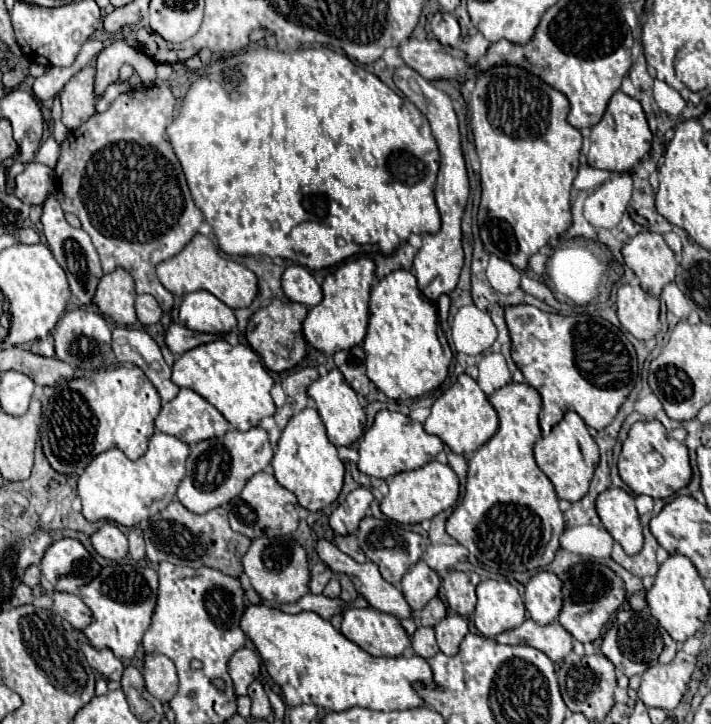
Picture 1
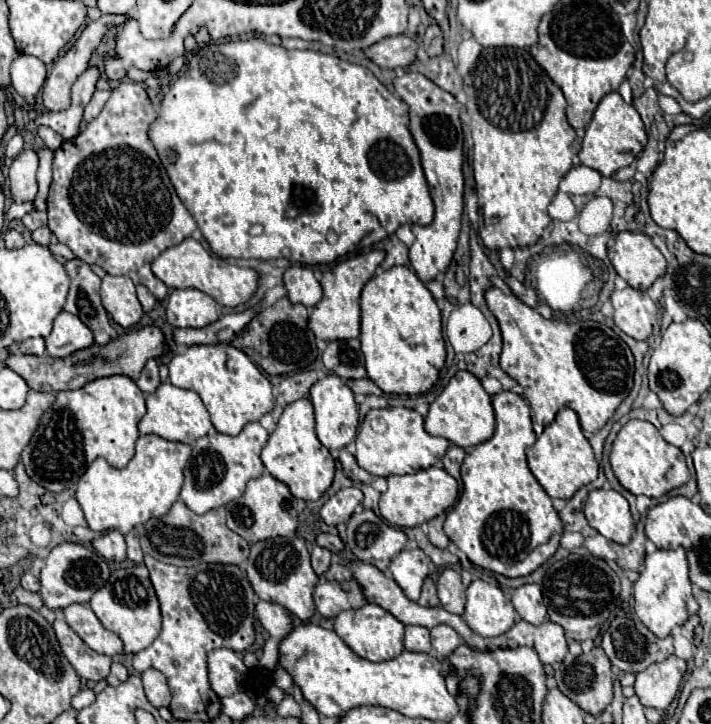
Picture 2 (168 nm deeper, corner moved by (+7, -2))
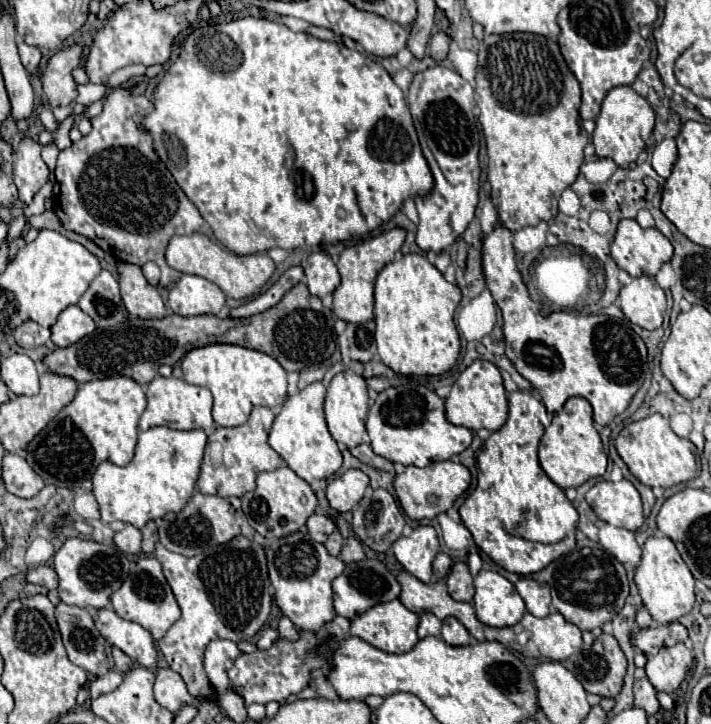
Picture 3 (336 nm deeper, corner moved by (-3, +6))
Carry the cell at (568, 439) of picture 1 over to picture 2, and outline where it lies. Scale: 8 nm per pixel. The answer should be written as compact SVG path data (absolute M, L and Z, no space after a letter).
M562 409L556 415L554 423L550 423L536 439L536 443L526 451L526 455L530 471L550 497L568 501L580 487L592 483L598 477L598 463L594 459L594 451L586 437L580 433L578 415L572 409Z

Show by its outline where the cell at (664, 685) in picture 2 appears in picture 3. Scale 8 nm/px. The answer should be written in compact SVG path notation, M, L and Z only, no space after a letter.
M676 643L674 647L664 647L658 655L648 657L646 675L658 691L672 693L684 681L692 663L692 651L686 649L684 643Z

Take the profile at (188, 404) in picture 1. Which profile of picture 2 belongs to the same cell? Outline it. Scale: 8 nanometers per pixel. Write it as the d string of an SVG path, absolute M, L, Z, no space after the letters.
M170 381L162 383L154 393L146 397L146 415L138 423L138 429L142 435L154 433L168 441L180 441L180 443L192 443L198 437L204 437L212 429L210 415L202 403L202 399L194 391L186 391L180 387L174 387Z

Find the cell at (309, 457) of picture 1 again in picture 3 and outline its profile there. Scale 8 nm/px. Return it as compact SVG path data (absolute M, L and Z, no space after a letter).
M310 383L296 395L288 397L284 401L282 411L276 415L268 437L270 447L286 461L286 465L296 475L300 475L308 483L314 479L332 477L342 465L342 453L326 427L324 407L322 407L324 397L326 397L326 389L322 383Z

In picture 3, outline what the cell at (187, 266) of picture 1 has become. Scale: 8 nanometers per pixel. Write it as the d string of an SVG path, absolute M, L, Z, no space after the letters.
M192 233L188 237L172 237L168 243L168 249L166 249L166 261L176 271L200 275L200 277L216 283L226 293L226 297L232 297L232 299L248 299L248 297L258 295L276 269L274 261L268 257L268 253L240 257L240 255L234 255L228 249L212 243L202 233Z

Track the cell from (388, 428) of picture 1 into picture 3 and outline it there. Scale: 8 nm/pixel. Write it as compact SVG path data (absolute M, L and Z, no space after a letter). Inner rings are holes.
M388 387L378 393L374 405L366 417L366 431L372 441L372 449L376 455L386 457L392 463L426 467L434 461L446 461L452 455L462 453L472 443L472 431L466 427L452 425L446 419L444 399L436 395L430 387ZM386 415L400 415L400 425L390 425Z

